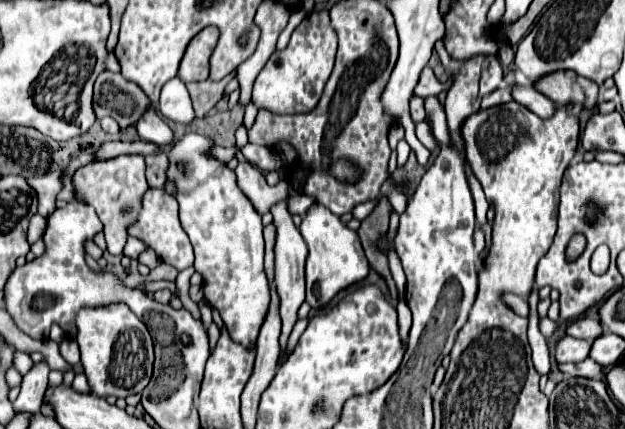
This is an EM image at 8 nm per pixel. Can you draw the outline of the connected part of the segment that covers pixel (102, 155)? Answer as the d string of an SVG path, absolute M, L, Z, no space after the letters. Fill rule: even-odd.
M108 141L102 143L96 151L96 161L106 161L106 159L114 159L118 155L126 155L126 153L142 153L142 155L152 155L152 153L160 153L160 149L152 143L144 143L144 141Z

